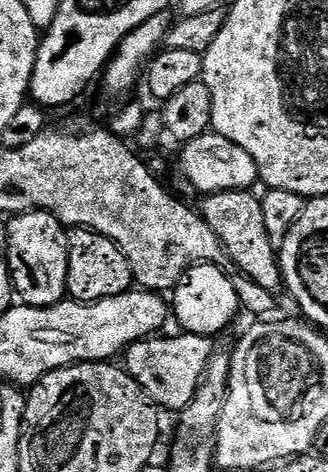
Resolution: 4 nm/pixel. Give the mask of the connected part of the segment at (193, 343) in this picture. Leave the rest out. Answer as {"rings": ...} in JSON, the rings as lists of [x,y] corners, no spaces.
{"rings":[[[176,334],[169,335],[166,339],[150,337],[132,343],[123,352],[123,366],[158,408],[166,412],[169,410],[180,413],[195,397],[197,386],[201,383],[210,357],[213,356],[215,344],[213,344],[214,340],[207,335]]]}

